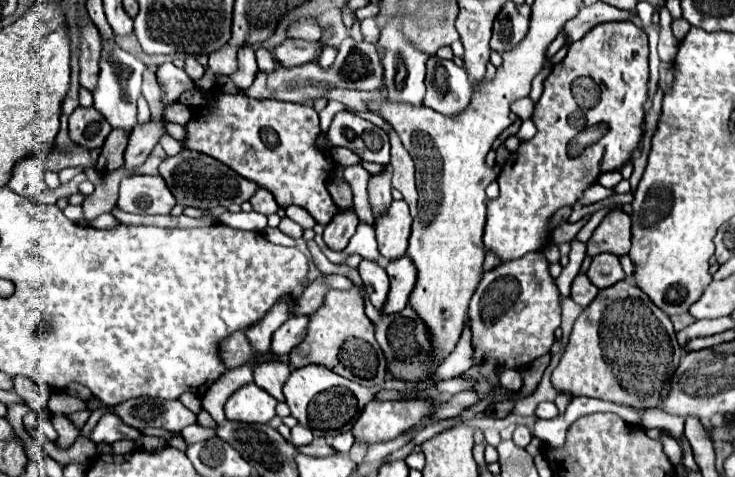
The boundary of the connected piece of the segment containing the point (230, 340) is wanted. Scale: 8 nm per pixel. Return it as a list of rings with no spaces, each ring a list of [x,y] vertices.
[[[236,331],[230,337],[226,337],[219,345],[219,356],[226,369],[238,367],[238,365],[250,361],[252,349],[248,345],[246,335],[242,331]]]

